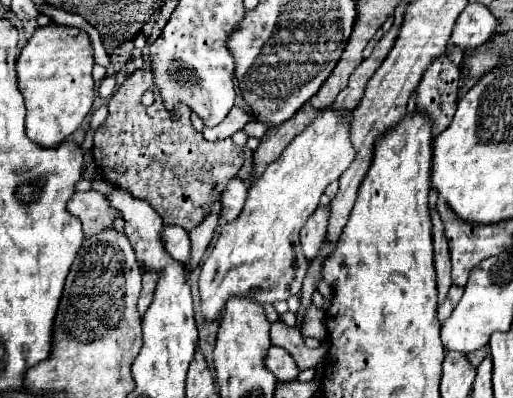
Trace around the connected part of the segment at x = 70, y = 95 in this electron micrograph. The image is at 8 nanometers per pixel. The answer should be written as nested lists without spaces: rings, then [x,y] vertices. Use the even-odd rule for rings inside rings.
[[[56,22],[36,28],[34,36],[28,40],[28,44],[22,48],[22,52],[16,60],[18,88],[20,88],[20,92],[24,96],[24,104],[26,104],[26,136],[30,140],[36,140],[36,144],[40,144],[44,148],[54,148],[64,138],[68,138],[76,128],[80,128],[80,124],[92,110],[92,104],[96,98],[92,66],[94,66],[94,50],[92,50],[90,38],[84,30],[78,30],[74,26],[56,24]]]

